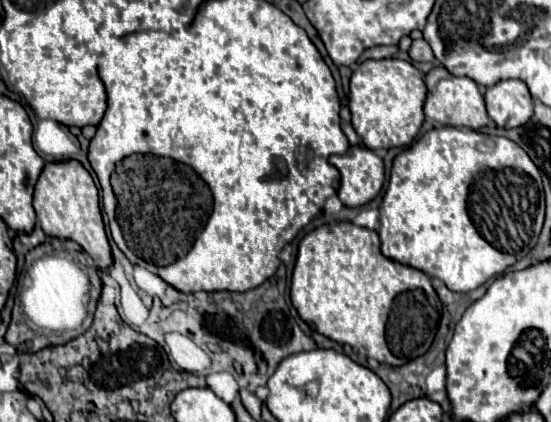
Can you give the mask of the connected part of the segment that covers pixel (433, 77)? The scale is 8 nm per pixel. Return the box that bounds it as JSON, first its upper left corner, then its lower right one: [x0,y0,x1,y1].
[424,66,490,130]

